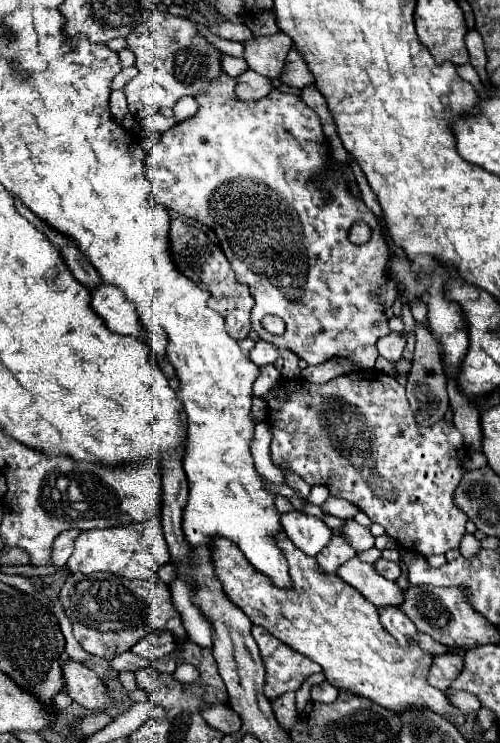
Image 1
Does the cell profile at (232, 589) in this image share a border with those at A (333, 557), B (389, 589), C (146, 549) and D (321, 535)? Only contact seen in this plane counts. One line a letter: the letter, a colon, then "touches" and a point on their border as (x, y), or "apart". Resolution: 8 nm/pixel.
A: touches (321, 569)
B: touches (357, 590)
C: apart
D: touches (296, 546)

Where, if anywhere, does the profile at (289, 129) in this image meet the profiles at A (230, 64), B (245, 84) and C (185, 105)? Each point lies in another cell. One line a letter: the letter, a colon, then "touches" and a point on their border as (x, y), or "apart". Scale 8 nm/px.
A: touches (229, 75)
B: touches (248, 100)
C: touches (194, 114)

